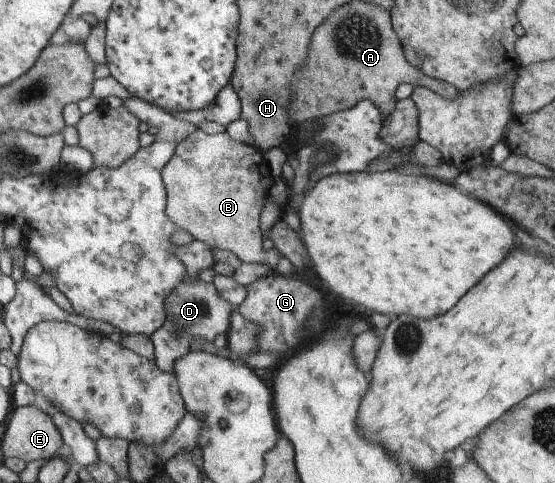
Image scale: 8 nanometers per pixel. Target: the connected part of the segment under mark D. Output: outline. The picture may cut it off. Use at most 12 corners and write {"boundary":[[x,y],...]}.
{"boundary":[[187,276],[149,337],[174,374],[197,339],[228,334],[236,308],[213,283]]}

